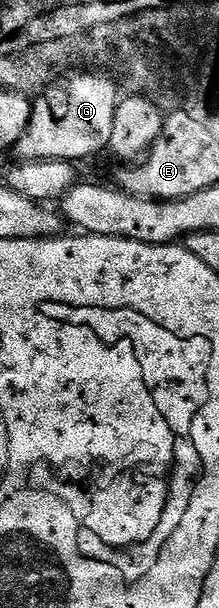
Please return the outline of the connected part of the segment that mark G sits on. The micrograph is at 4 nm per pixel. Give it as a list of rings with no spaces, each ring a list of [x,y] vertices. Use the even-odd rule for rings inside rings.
[[[83,71],[80,75],[71,75],[60,83],[52,82],[42,94],[34,100],[31,109],[31,124],[27,126],[27,132],[21,137],[17,144],[18,158],[26,161],[28,159],[87,159],[95,155],[99,150],[106,148],[111,141],[113,133],[113,117],[115,107],[121,98],[117,90],[114,78],[107,75],[98,75],[95,71]]]

